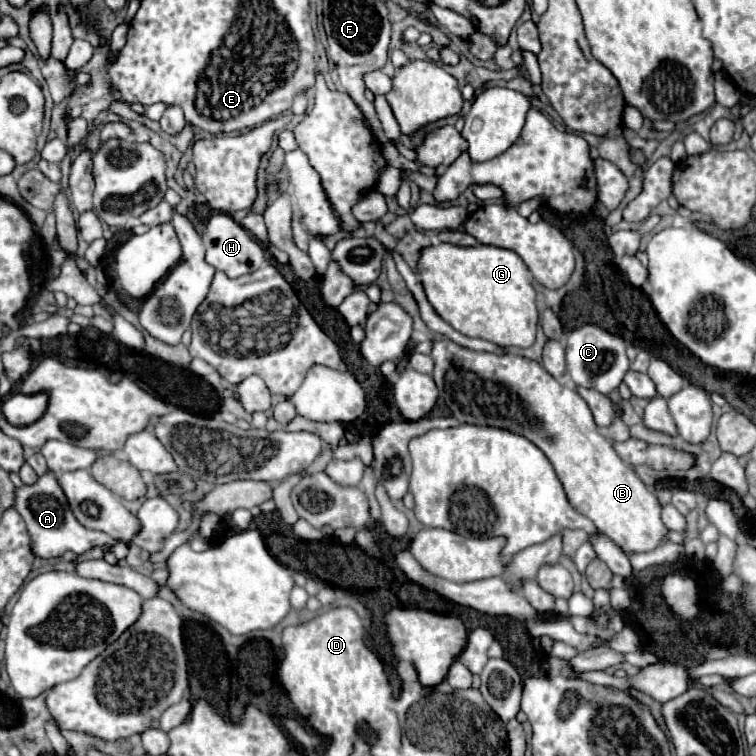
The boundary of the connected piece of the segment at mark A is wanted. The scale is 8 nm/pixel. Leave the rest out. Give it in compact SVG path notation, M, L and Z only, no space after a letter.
M47 471L45 475L41 475L37 479L37 483L33 483L33 485L15 487L15 509L27 525L27 531L31 537L31 553L35 557L53 559L53 557L61 557L65 551L73 551L73 553L81 555L97 545L105 547L107 543L109 545L115 543L115 541L111 541L111 537L107 537L107 533L87 529L75 519L73 511L69 509L67 497L53 471Z

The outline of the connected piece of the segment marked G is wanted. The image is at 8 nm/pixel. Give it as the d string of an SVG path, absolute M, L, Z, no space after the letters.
M437 243L421 249L417 261L417 273L421 277L425 295L439 317L443 317L455 331L467 337L489 339L501 347L531 347L535 343L537 331L537 307L535 307L535 289L531 285L531 273L523 259L509 249L493 245L473 245L461 247L453 243Z

